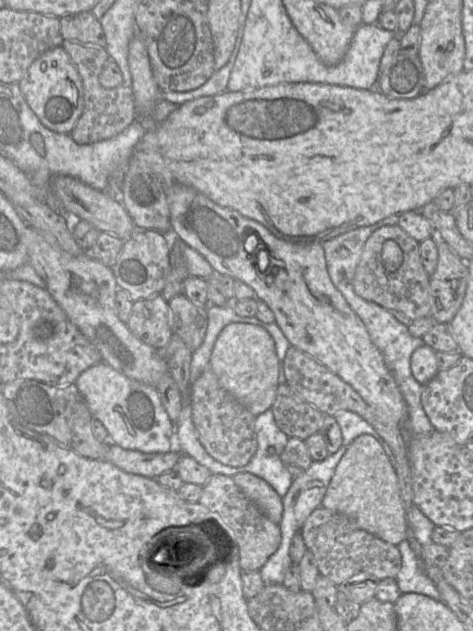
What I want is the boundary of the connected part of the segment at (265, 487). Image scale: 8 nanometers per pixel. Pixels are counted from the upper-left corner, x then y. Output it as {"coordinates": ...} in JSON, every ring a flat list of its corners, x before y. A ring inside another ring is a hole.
{"coordinates":[[251,473,234,475,235,484,275,524,282,519,283,504,278,493,262,478]]}

